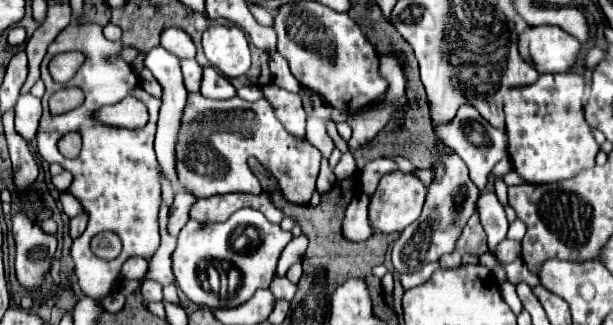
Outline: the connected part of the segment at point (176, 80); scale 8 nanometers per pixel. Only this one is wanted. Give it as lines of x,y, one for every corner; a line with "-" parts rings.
154,47
154,51
148,51
144,65
152,71
152,75
162,85
162,107
160,107
160,119
158,119
158,131
156,131
156,155
158,163
162,165
166,177
172,181
174,187
178,187
176,171
174,171
174,147
176,147
176,131
182,117
182,107
186,105
186,89
182,83
182,71
180,71
180,59
176,55
170,55
164,47

